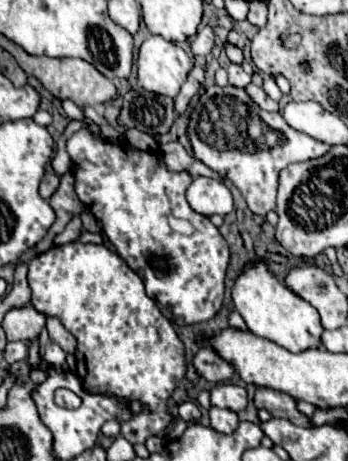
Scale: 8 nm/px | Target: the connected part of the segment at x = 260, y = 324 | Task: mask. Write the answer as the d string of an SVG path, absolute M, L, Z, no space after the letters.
M256 257L242 267L242 273L236 277L236 283L232 287L232 301L242 319L246 321L248 329L258 337L270 339L292 353L300 353L304 349L320 345L320 333L324 329L320 325L318 311L304 299L298 299L298 295L294 295L294 291L290 291L270 271L264 259Z

